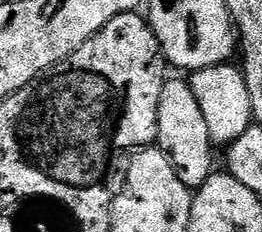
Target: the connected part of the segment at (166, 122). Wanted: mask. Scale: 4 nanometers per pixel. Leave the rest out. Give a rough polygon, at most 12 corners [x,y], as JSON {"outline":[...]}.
{"outline":[[176,75],[158,99],[158,147],[188,189],[214,172],[194,91]]}

